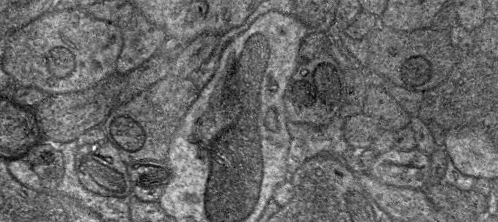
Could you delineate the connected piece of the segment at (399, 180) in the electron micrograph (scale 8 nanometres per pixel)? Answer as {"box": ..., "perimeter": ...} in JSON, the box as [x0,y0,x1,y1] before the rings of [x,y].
{"box":[367,148,430,189],"perimeter":[[[393,148],[377,155],[367,173],[386,185],[424,189],[429,183],[430,166],[430,156],[418,149],[399,151]]]}

